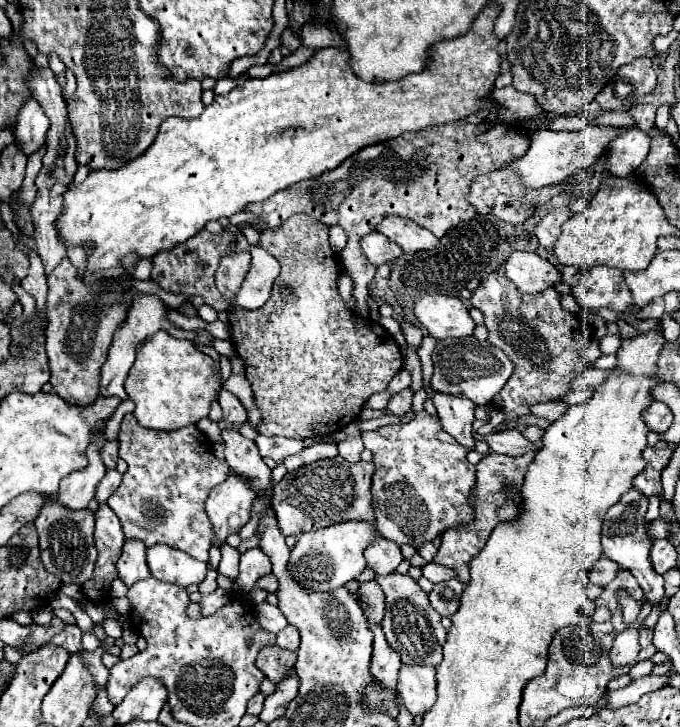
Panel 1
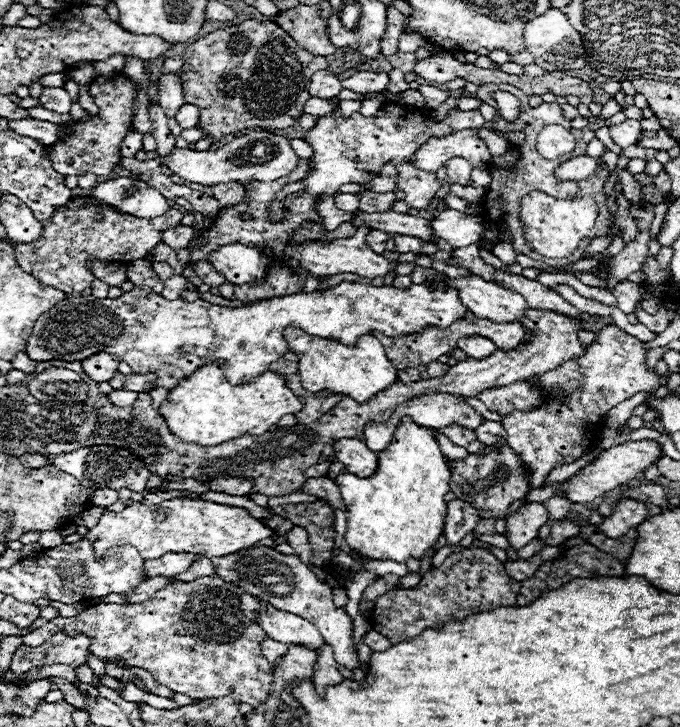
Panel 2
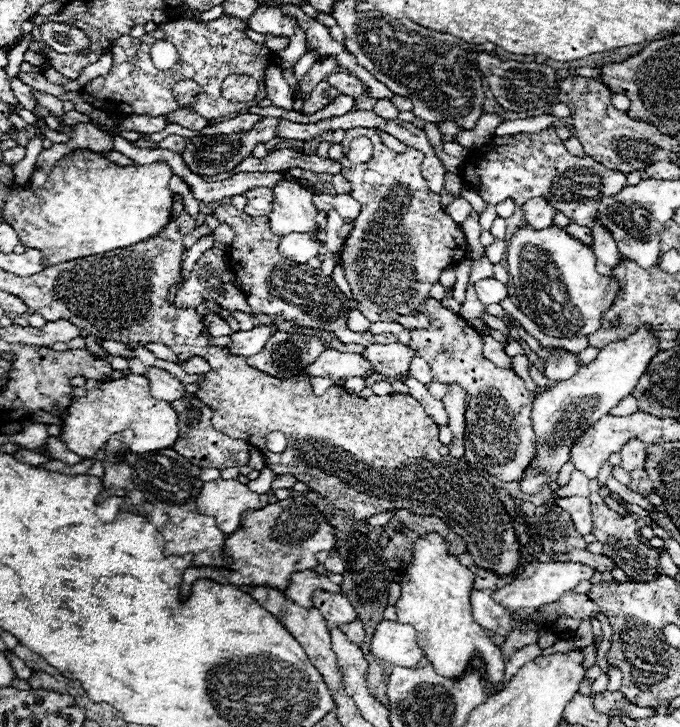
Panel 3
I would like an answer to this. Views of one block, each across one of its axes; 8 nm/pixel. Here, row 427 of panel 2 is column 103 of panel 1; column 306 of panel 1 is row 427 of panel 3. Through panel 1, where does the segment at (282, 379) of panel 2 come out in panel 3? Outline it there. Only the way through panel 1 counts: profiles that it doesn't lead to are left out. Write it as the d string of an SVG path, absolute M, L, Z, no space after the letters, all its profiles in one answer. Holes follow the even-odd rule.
M128 374L122 380L104 382L96 390L88 390L84 398L74 398L68 406L68 414L62 420L62 434L58 436L66 446L76 452L82 458L92 458L108 440L112 434L132 430L134 442L132 452L152 452L170 448L178 438L178 416L174 408L164 402L150 396L150 382L146 376Z

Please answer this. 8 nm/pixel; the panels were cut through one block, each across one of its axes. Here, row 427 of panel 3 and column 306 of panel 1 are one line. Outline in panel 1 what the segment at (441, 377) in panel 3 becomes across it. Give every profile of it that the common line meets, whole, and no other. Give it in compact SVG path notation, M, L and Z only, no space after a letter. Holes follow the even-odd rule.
M342 456L318 460L310 466L300 466L288 472L286 478L274 488L272 510L284 536L296 536L308 530L326 528L340 522L370 522L374 524L372 510L372 474L374 462L348 462Z

